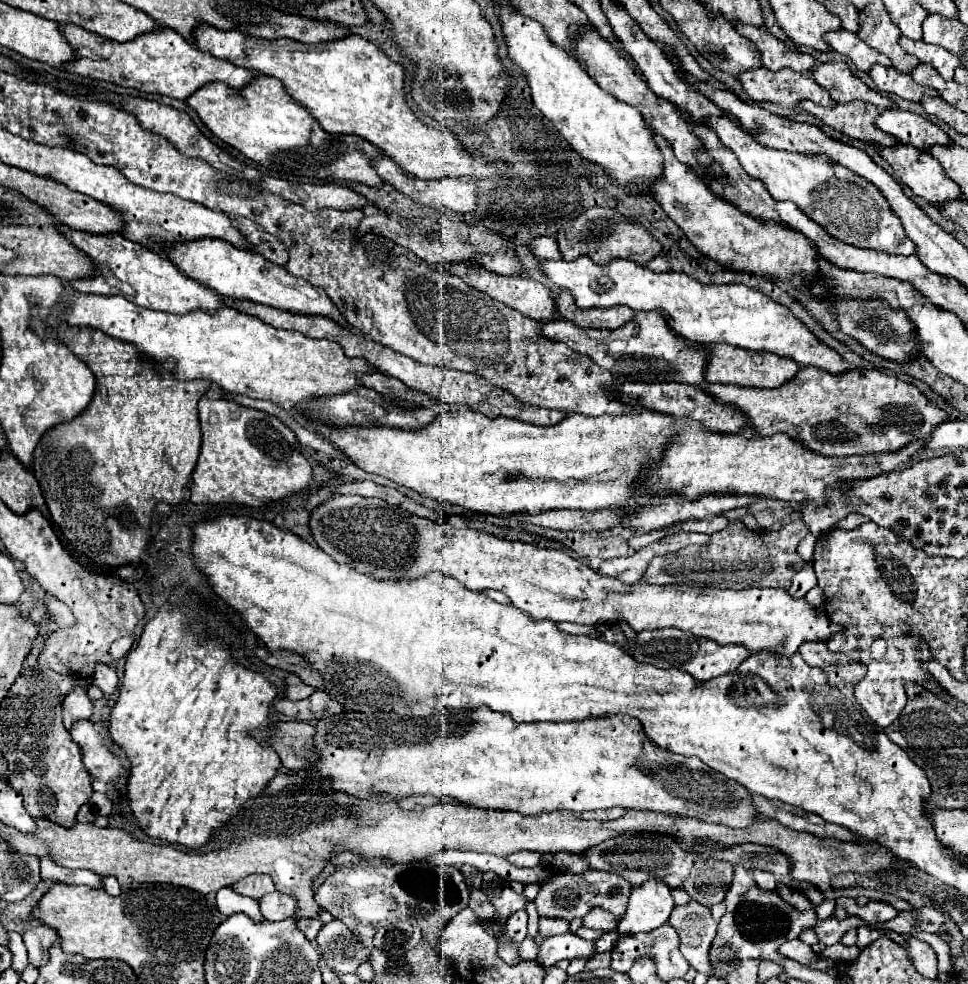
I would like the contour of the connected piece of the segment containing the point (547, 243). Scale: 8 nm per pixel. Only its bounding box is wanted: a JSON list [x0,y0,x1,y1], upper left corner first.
[529,237,561,259]

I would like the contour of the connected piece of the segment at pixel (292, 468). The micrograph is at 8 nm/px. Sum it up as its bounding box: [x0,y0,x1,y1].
[189,395,311,507]

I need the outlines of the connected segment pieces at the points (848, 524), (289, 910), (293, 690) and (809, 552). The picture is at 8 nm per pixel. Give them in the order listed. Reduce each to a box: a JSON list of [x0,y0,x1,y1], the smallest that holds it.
[[837,513,867,529],[259,891,297,921],[285,675,315,701],[797,533,817,562]]

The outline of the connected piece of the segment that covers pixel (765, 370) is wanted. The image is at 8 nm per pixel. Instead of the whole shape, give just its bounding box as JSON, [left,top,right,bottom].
[705,343,799,387]

